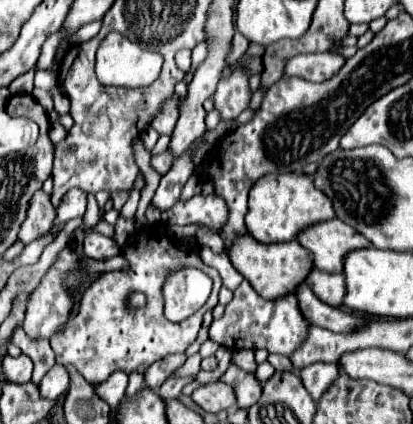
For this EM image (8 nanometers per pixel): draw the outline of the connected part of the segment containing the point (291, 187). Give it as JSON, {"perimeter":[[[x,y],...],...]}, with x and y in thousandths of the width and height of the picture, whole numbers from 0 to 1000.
{"perimeter":[[[659,408],[625,422],[625,432],[605,446],[596,535],[630,573],[692,573],[712,568],[726,545],[809,512],[814,502],[804,493],[804,474],[760,441],[755,417],[731,408]]]}

